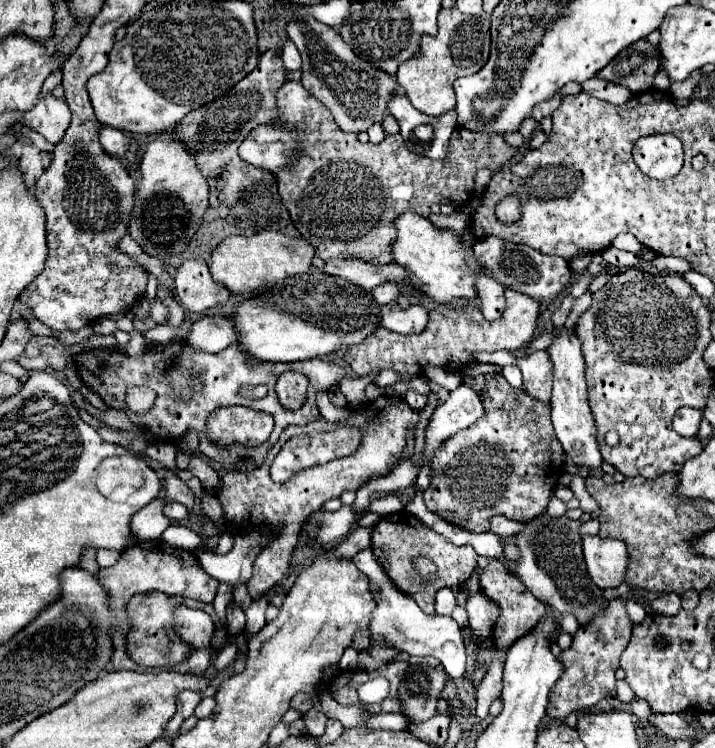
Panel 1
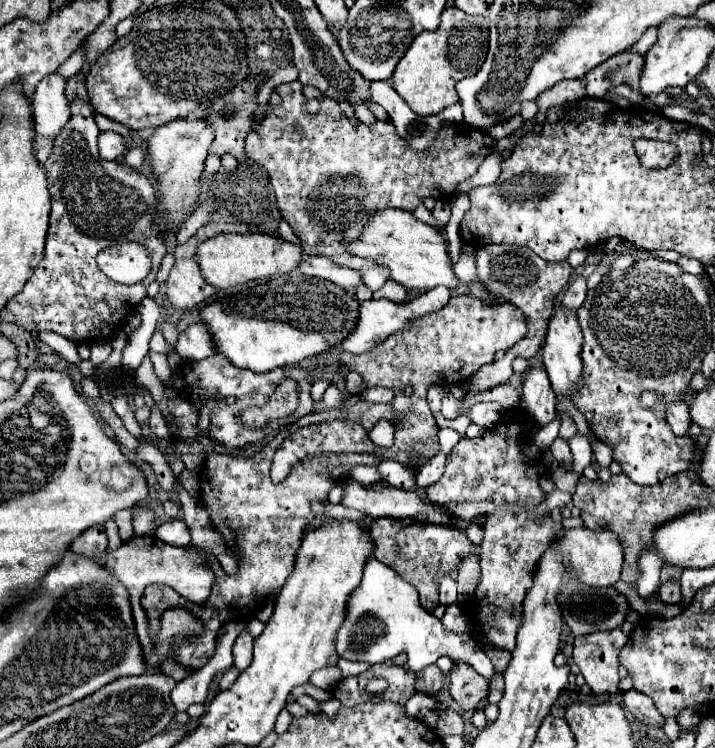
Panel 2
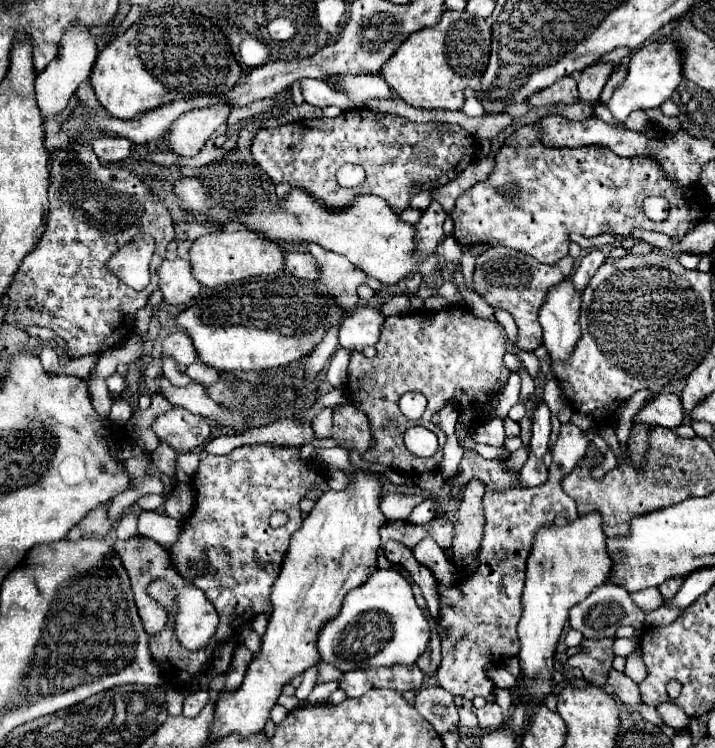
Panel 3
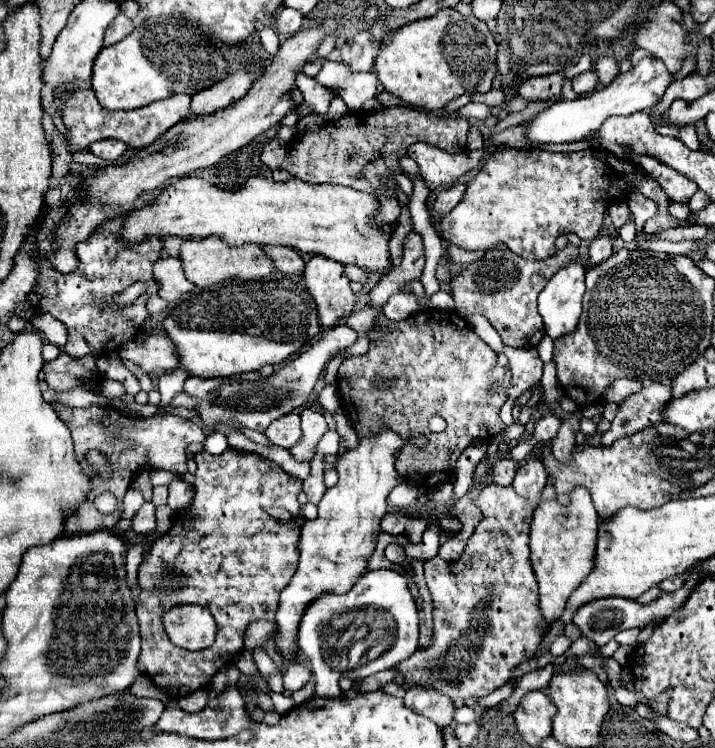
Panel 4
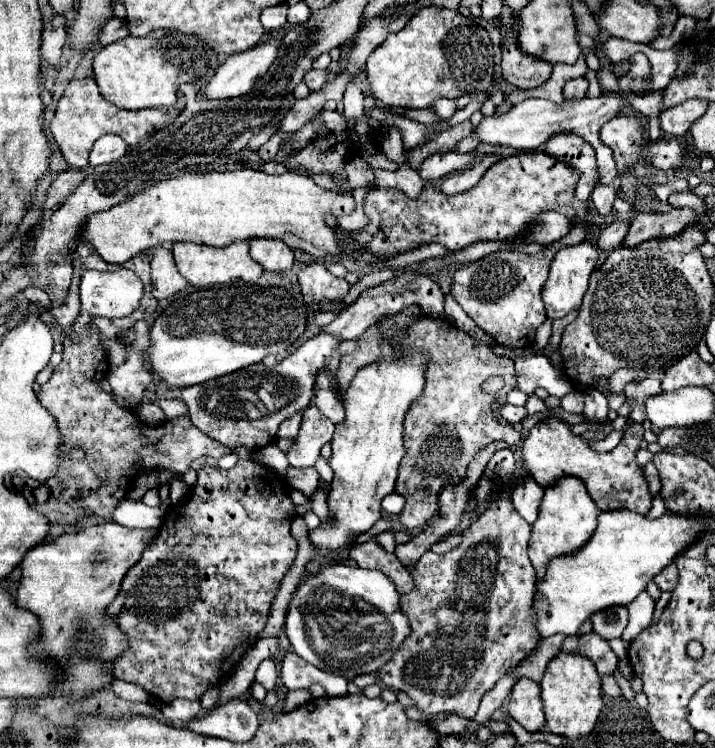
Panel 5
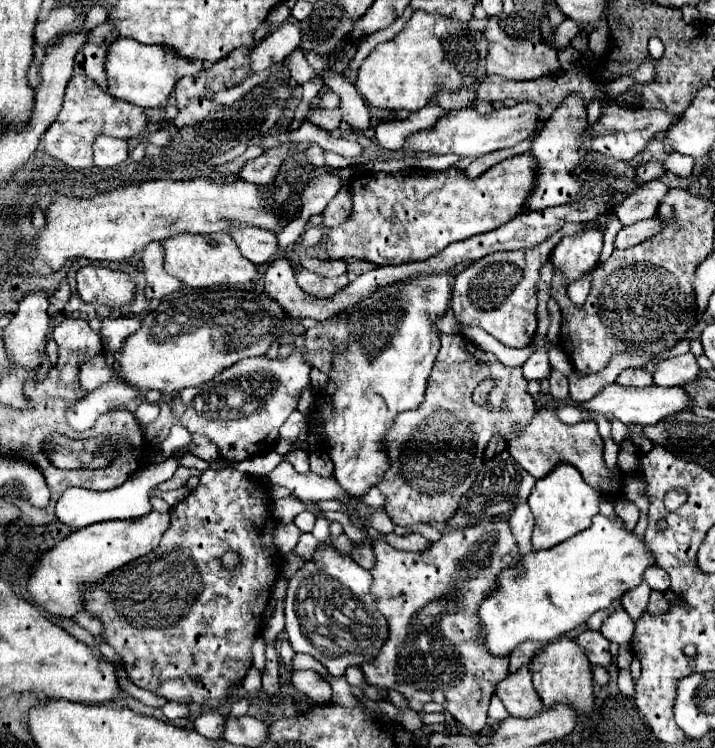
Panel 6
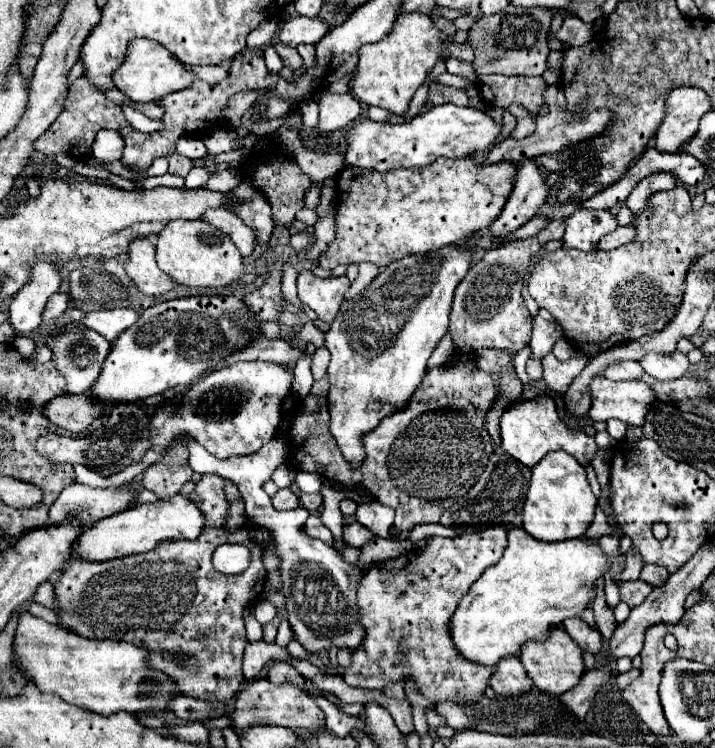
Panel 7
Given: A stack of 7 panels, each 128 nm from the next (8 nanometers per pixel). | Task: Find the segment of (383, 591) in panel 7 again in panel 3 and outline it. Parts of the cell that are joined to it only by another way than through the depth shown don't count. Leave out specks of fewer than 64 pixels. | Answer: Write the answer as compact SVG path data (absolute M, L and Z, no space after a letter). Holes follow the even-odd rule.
M564 424L560 428L560 438L558 438L556 446L550 450L552 456L556 458L556 464L552 464L548 468L548 480L542 486L538 486L538 488L512 488L508 492L488 490L484 494L486 526L484 526L484 540L480 546L478 570L472 576L464 578L462 584L458 584L458 586L444 588L438 584L440 602L442 602L438 622L446 628L448 636L442 640L442 664L436 674L438 674L438 684L444 690L448 690L452 696L464 698L466 692L472 692L474 696L484 696L484 698L490 696L494 690L494 684L492 684L492 680L488 680L486 668L500 664L508 656L518 654L520 642L518 642L516 626L522 616L520 596L522 596L524 580L526 580L526 558L530 556L536 532L544 526L552 526L556 520L556 514L564 515L570 522L578 518L574 500L562 490L562 480L564 480L564 476L568 476L576 468L576 460L582 458L586 454L586 450L588 450L588 440L582 434L582 430L576 428L574 424Z

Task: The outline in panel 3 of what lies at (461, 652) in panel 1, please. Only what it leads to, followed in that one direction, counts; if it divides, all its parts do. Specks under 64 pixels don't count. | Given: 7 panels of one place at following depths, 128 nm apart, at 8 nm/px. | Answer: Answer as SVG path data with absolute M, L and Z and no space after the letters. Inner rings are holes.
M388 568L376 570L366 584L348 592L340 616L320 632L318 648L324 662L350 672L372 666L416 664L426 652L428 642L430 624L414 600L412 586L396 568ZM492 666L492 668L488 668L488 678L498 686L498 688L512 688L512 686L516 686L516 682L518 682L518 678L516 676L512 676L506 668L502 668L502 666Z

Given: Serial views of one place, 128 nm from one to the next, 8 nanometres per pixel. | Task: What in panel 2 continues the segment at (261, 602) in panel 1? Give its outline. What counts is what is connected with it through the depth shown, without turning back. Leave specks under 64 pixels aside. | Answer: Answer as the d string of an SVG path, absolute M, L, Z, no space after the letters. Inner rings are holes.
M242 630L242 634L238 636L236 644L234 644L234 666L238 670L246 670L252 662L252 644L254 644L254 636L250 634L250 630Z

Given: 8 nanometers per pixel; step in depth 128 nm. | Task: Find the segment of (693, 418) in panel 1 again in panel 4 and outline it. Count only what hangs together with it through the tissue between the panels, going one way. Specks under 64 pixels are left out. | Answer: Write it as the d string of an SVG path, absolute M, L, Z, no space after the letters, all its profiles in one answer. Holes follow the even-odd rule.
M652 382L634 396L626 398L620 404L612 428L602 436L602 444L610 446L614 440L640 432L648 426L664 422L664 408L672 400L672 388Z

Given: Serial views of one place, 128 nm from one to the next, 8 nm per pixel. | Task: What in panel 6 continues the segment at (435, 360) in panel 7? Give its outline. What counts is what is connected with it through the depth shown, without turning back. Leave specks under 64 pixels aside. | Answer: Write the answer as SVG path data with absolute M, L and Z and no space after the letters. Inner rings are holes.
M448 306L448 312L436 322L436 328L438 328L440 332L446 332L446 334L460 334L460 324L458 324L458 320L454 318L454 312L452 312L450 306Z

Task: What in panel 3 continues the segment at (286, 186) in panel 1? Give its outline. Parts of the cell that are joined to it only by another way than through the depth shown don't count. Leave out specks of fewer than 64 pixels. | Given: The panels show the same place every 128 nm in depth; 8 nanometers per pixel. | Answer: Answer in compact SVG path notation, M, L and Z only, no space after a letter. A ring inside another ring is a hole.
M348 110L336 118L316 118L316 120L300 120L286 122L276 128L258 130L252 138L252 156L260 164L260 168L274 180L274 184L290 184L292 188L302 188L312 194L316 200L324 202L326 208L342 210L348 208L354 196L360 194L376 194L384 198L394 210L404 210L410 206L410 198L422 190L434 190L448 182L452 182L464 168L476 160L476 138L460 128L458 124L444 122L428 122L416 124L396 114L376 114L372 110ZM342 164L360 164L366 170L366 178L356 188L344 188L336 180L336 172ZM308 244L308 252L318 260L320 282L336 296L336 302L344 310L352 310L358 304L356 288L368 280L368 276L350 264L348 258L328 252L318 244Z

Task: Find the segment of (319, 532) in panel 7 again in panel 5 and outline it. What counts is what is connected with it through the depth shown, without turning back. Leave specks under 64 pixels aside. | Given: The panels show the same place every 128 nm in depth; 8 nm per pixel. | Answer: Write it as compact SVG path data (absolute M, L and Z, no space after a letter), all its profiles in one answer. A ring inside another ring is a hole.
M318 488L318 490L312 494L310 502L312 502L312 510L314 510L314 512L320 516L320 520L324 522L324 520L326 520L326 516L328 516L328 506L326 506L326 490L324 490L324 488Z

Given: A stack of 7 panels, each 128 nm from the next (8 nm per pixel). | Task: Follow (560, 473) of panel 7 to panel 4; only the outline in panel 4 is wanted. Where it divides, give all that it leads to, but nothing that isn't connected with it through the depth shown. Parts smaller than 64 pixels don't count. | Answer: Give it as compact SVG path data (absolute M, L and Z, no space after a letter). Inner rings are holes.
M576 488L572 490L572 504L570 506L560 506L558 502L540 502L538 508L534 510L534 522L530 528L530 556L534 558L534 574L540 590L540 612L544 618L544 628L548 628L560 620L570 594L584 582L584 578L592 572L594 562L596 562L596 536L598 536L598 514L594 510L592 498L586 488Z

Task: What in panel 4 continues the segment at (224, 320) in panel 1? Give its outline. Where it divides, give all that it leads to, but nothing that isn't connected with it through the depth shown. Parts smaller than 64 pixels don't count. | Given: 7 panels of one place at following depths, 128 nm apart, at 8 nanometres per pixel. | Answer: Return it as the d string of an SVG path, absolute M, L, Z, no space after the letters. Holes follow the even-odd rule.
M158 334L148 336L144 344L136 344L134 340L130 340L128 344L124 344L124 348L120 348L118 356L122 360L132 360L148 374L158 374L160 370L164 372L166 368L174 370L180 366L176 344L168 336L158 336Z

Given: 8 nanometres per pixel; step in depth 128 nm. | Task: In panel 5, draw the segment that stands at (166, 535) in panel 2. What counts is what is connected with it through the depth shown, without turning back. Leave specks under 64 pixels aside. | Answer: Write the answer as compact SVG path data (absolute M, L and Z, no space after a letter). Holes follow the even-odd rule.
M124 498L120 506L116 506L112 518L126 528L158 528L162 524L164 512L160 508L150 508L142 502L132 502Z

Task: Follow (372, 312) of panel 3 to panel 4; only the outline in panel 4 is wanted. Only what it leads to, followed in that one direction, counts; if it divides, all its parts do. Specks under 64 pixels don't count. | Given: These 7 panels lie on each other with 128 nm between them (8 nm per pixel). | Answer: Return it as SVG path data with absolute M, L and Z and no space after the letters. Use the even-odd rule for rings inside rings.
M338 324L336 328L330 328L308 352L300 354L298 358L290 360L280 372L264 378L258 372L246 372L244 376L226 376L226 378L216 378L216 380L204 380L204 378L196 378L190 376L184 382L184 390L200 400L200 418L204 422L204 430L208 434L214 432L214 422L224 422L226 426L234 428L234 424L242 424L248 426L252 430L264 432L268 428L270 422L274 422L276 418L296 410L298 406L302 406L308 396L314 390L314 384L320 376L320 372L324 370L324 364L334 358L340 350L352 346L356 342L358 334L346 326L346 324Z

